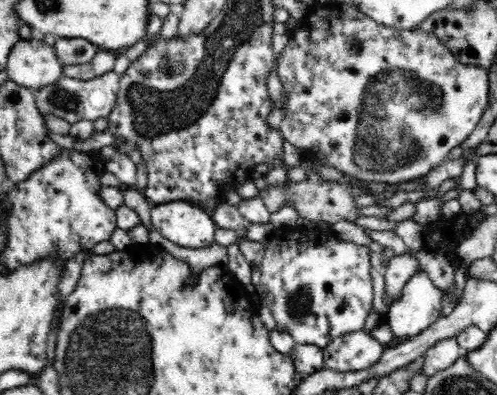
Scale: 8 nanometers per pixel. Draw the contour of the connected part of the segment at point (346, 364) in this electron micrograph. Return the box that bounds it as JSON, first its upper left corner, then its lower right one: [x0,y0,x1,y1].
[324,331,386,372]

